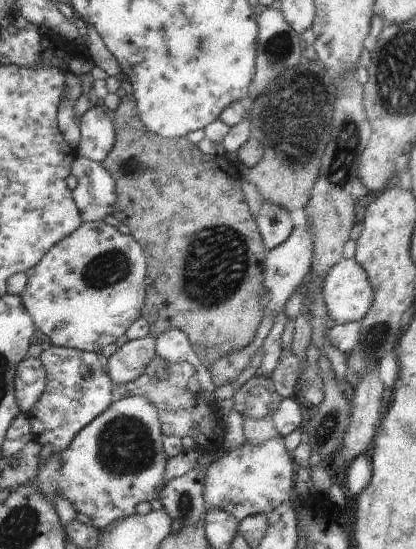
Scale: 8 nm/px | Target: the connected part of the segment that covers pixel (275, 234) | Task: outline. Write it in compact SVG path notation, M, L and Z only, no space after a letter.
M264 202L255 220L266 249L274 249L283 244L294 229L289 213L273 203Z

